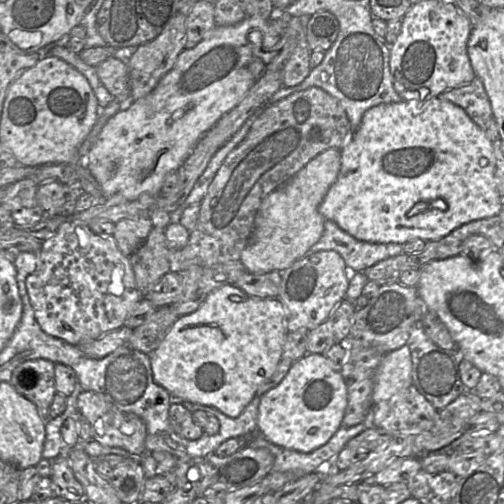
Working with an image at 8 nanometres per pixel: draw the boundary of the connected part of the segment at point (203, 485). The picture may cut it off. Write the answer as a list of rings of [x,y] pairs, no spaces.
[[[245,446],[237,452],[220,457],[216,453],[209,453],[204,457],[195,457],[186,460],[193,466],[188,470],[187,481],[182,488],[186,491],[194,490],[197,496],[215,483],[222,483],[228,490],[236,490],[240,487],[254,484],[272,471],[274,457],[267,448]]]

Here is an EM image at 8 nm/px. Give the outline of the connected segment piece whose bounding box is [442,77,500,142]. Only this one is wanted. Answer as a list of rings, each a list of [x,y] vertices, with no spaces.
[[[479,78],[462,87],[446,90],[442,98],[461,107],[490,141],[495,142],[500,138],[489,97]]]

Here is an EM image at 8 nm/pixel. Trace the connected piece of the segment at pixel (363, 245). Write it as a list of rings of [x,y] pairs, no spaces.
[[[326,219],[323,234],[310,248],[309,253],[322,250],[338,252],[346,266],[356,271],[364,271],[382,260],[404,253],[401,244],[360,241],[342,230],[335,222]]]

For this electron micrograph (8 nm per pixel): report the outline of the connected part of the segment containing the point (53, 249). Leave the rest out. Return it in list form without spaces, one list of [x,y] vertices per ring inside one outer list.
[[[81,221],[63,222],[56,234],[42,243],[36,269],[26,279],[26,289],[43,332],[71,345],[98,339],[124,326],[127,317],[143,298],[136,285],[130,259],[119,250],[113,235],[94,234]]]

